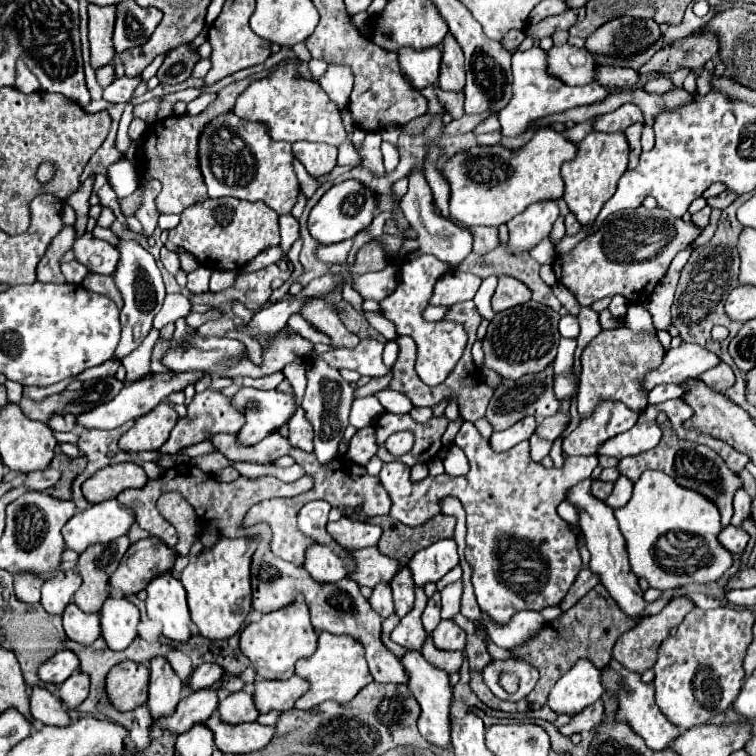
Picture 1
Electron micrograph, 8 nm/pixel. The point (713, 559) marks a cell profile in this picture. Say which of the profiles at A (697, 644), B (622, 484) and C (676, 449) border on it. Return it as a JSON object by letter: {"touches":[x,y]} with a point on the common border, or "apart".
{"A":"apart","B":{"touches":[629,500]},"C":{"touches":[688,488]}}

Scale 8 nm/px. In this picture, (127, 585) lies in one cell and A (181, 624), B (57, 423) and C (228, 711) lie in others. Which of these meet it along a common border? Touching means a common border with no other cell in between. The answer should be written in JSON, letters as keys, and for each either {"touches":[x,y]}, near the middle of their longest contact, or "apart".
{"A":{"touches":[156,575]},"B":"apart","C":"apart"}

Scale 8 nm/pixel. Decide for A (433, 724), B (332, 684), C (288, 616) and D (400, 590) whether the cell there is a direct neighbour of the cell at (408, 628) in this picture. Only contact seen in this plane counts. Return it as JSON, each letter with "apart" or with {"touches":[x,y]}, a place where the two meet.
{"A":{"touches":[413,649]},"B":"apart","C":"apart","D":{"touches":[413,603]}}

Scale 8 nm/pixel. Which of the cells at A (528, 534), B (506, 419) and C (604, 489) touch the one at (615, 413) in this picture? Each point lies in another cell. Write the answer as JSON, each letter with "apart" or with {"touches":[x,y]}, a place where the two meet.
{"A":{"touches":[580,454]},"B":"apart","C":"apart"}

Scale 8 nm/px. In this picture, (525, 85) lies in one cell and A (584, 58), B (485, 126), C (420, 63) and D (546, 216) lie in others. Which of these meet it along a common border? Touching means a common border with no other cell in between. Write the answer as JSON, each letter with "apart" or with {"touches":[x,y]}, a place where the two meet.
{"A":{"touches":[560,78]},"B":{"touches":[498,121]},"C":"apart","D":"apart"}

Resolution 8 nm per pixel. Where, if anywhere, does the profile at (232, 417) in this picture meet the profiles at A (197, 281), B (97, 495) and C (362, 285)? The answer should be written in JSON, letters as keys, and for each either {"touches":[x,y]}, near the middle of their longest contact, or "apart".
{"A":"apart","B":"apart","C":"apart"}

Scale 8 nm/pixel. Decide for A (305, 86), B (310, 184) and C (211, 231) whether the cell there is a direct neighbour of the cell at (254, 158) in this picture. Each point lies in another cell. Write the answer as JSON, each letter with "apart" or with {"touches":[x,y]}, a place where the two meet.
{"A":{"touches":[264,124]},"B":{"touches":[295,173]},"C":{"touches":[248,200]}}

